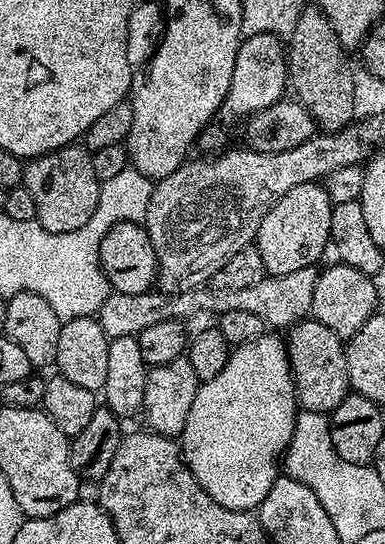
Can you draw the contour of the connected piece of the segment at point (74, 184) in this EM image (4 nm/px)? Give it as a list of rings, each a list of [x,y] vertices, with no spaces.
[[[73,143],[24,163],[22,187],[29,190],[37,205],[35,219],[46,232],[65,234],[69,230],[81,230],[81,226],[93,218],[101,176],[95,173],[95,164],[91,159],[92,153],[86,147]]]

